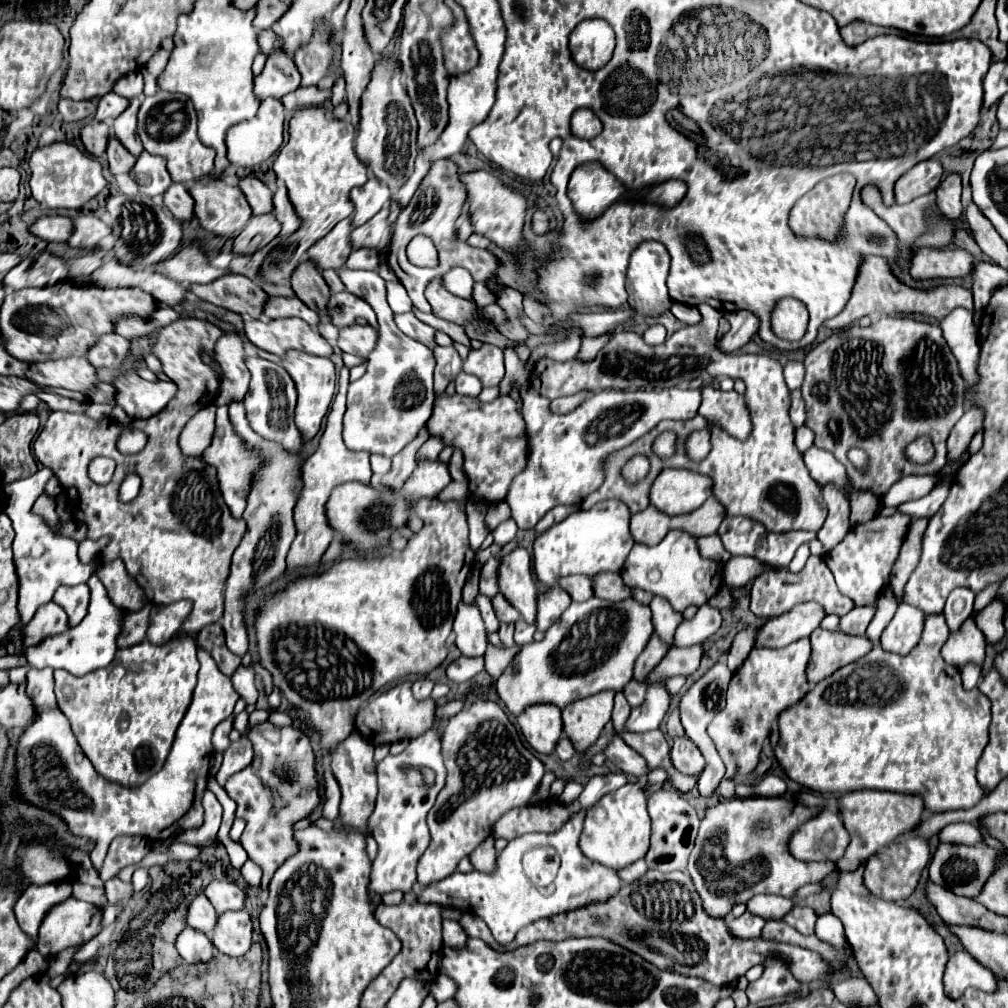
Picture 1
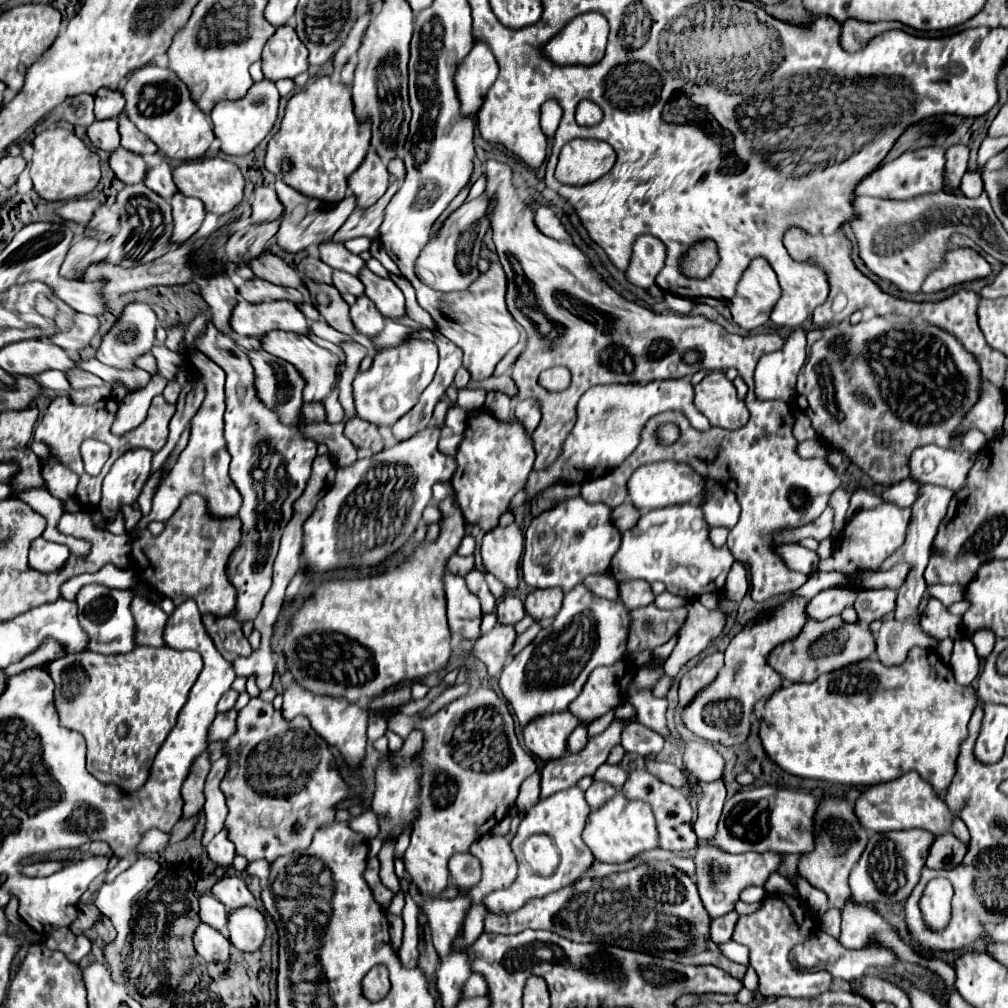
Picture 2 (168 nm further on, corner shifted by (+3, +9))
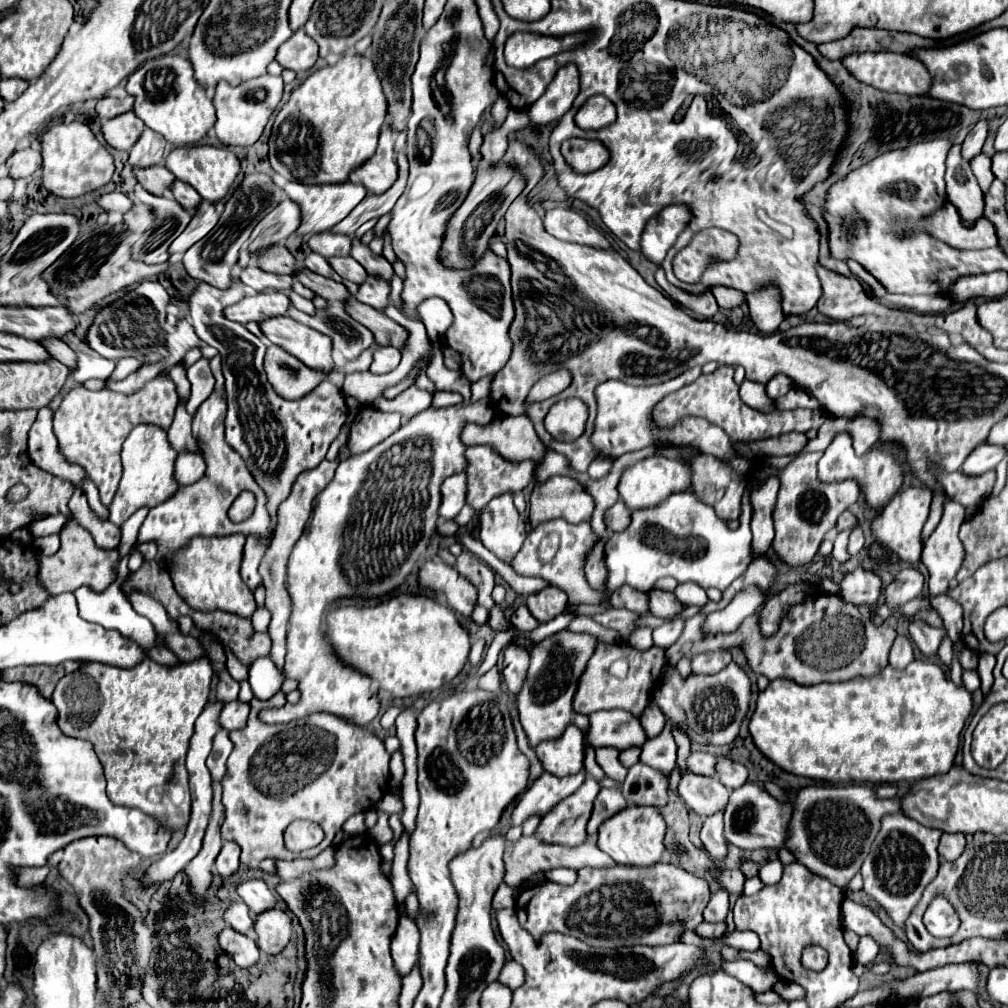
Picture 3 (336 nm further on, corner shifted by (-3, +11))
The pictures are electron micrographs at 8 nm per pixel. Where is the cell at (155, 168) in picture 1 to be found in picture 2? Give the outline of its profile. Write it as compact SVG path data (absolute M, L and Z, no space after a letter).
M161 161L159 165L149 167L149 171L145 173L145 185L165 199L171 199L173 193L177 191L177 187L171 179L171 169L169 169L167 161Z

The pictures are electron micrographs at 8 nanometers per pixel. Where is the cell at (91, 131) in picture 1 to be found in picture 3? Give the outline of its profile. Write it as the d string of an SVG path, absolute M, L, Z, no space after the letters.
M127 111L107 123L103 123L105 141L115 149L131 149L135 141L141 137L145 125L135 117L133 111Z

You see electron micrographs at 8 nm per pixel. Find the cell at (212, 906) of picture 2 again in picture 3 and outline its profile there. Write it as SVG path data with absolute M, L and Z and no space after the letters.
M233 903L227 911L225 911L225 921L239 933L249 935L253 931L255 925L255 915L247 909L245 903Z

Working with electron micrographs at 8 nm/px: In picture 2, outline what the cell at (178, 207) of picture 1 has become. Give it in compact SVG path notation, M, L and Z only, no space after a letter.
M179 191L173 195L171 205L173 205L173 223L175 223L171 241L181 245L201 227L205 219L205 209L201 201L185 197Z

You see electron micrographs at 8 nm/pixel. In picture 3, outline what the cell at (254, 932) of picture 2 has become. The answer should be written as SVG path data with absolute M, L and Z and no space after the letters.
M269 909L257 915L255 931L259 937L259 949L269 955L277 955L287 947L291 939L291 917L281 909Z

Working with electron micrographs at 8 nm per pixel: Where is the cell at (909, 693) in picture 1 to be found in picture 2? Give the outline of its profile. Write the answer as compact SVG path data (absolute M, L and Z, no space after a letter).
M913 647L909 651L909 657L901 663L901 665L893 665L893 667L885 667L877 657L875 659L863 659L859 663L847 665L843 669L819 675L819 679L815 679L813 683L785 683L765 705L765 717L761 723L761 741L763 747L767 751L767 755L787 773L797 775L797 777L807 777L807 779L817 779L817 781L827 781L827 783L835 783L835 785L877 785L877 783L885 783L885 781L893 781L897 777L901 777L907 771L917 771L925 781L929 781L933 785L933 789L937 793L943 793L949 789L949 783L953 781L953 775L957 771L957 751L961 747L961 743L965 741L965 735L969 735L967 731L967 723L975 711L975 707L979 705L977 693L975 689L969 687L961 687L957 685L957 681L953 679L953 671L949 669L949 665L945 667L943 659L933 651L933 649L921 649L921 647Z

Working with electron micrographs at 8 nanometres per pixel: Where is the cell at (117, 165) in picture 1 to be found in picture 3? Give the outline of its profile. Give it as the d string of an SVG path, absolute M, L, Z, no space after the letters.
M161 165L149 169L135 169L135 177L143 185L143 189L147 189L153 195L163 195L175 181L175 175Z

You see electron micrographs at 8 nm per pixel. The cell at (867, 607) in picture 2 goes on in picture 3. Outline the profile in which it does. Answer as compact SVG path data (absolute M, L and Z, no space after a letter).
M903 569L897 579L885 587L883 595L887 599L887 605L889 607L895 607L895 605L903 605L915 597L921 595L923 591L923 583L925 583L925 577L919 569Z

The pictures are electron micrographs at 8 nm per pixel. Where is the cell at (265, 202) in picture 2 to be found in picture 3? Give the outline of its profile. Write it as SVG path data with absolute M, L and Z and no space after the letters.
M291 199L279 203L279 207L275 207L253 229L249 239L249 253L255 257L263 249L285 243L285 239L297 231L299 217L301 217L299 205L295 205Z

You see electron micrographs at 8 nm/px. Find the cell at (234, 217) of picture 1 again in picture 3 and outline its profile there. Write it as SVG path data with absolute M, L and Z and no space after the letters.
M191 145L191 147L175 147L165 159L165 167L179 181L195 187L205 201L215 203L215 201L221 201L227 195L229 187L233 185L239 173L239 159L229 149L219 149L211 145Z

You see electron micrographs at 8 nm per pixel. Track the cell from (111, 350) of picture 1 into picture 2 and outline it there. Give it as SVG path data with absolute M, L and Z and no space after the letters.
M77 313L75 327L71 331L57 333L55 337L51 337L51 341L73 355L73 353L79 353L81 349L85 349L89 345L89 341L95 337L99 327L101 327L101 321L97 317Z

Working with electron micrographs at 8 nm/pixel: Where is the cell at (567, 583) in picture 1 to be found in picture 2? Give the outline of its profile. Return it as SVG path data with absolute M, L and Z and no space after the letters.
M589 575L585 577L585 587L597 597L617 601L617 581L611 575Z

